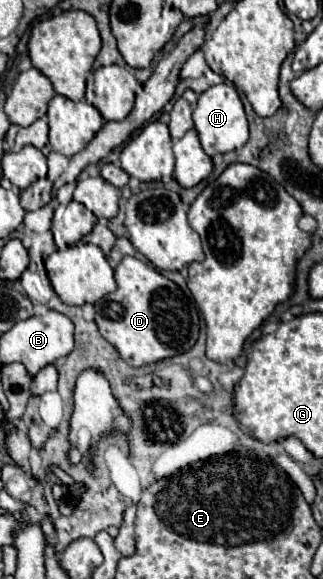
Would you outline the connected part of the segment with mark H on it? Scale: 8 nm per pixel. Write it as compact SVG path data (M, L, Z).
M218 84L218 86L212 86L206 92L202 92L192 118L194 118L194 126L198 130L202 148L208 156L214 156L218 152L226 154L226 152L238 150L248 142L248 132L250 132L248 120L244 114L242 100L232 84Z

